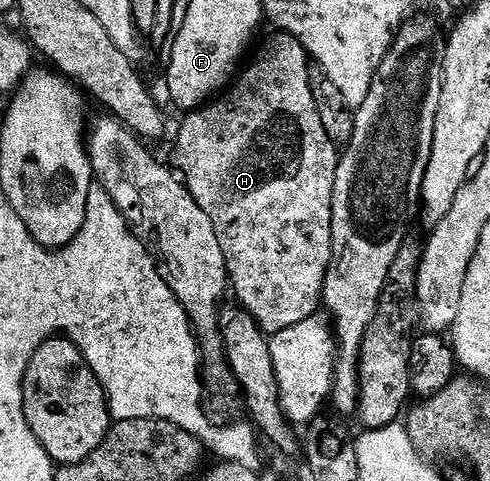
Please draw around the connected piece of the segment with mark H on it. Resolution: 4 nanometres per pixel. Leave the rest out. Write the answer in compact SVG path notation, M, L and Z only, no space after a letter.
M280 32L274 33L274 38L269 38L261 46L261 51L254 56L253 59L248 59L247 65L236 75L235 81L222 93L220 96L214 97L212 101L201 107L200 110L194 110L186 113L185 118L181 122L181 127L177 130L177 166L180 177L183 179L187 189L191 192L191 196L195 196L195 204L199 204L199 208L203 208L203 212L207 212L211 224L215 228L215 232L219 236L219 248L223 248L223 256L225 257L225 267L229 273L229 284L232 293L237 293L236 301L239 303L241 309L246 310L256 322L261 325L262 330L266 335L272 336L283 332L283 328L295 328L295 324L300 324L301 321L314 317L322 309L323 303L321 300L321 293L325 287L325 277L329 271L331 264L331 256L333 255L333 237L331 236L331 220L333 219L333 189L335 188L335 172L337 171L337 160L339 157L339 147L335 145L327 136L327 131L323 128L323 120L319 120L319 108L315 108L315 96L311 96L311 80L309 79L309 67L311 59L308 52L303 48L303 44L297 38L292 38L289 34Z

